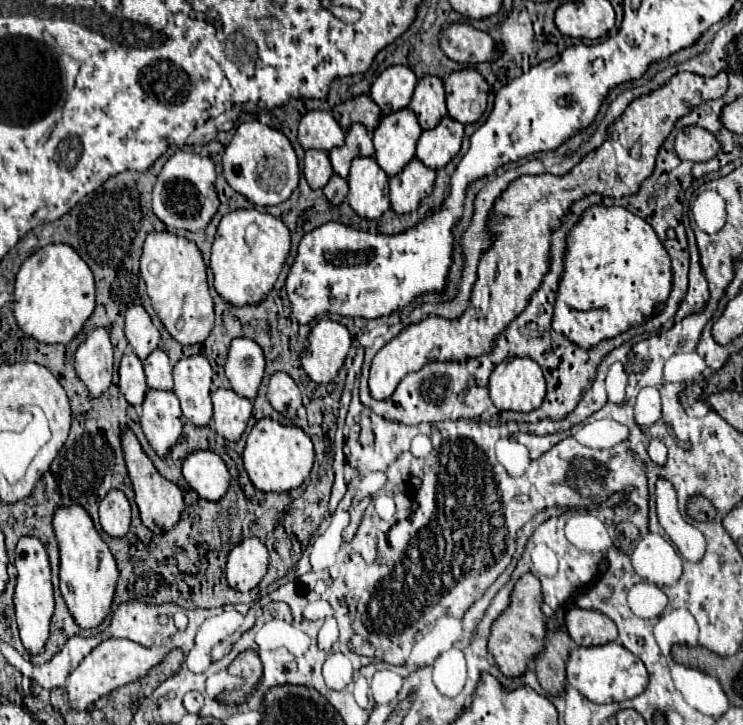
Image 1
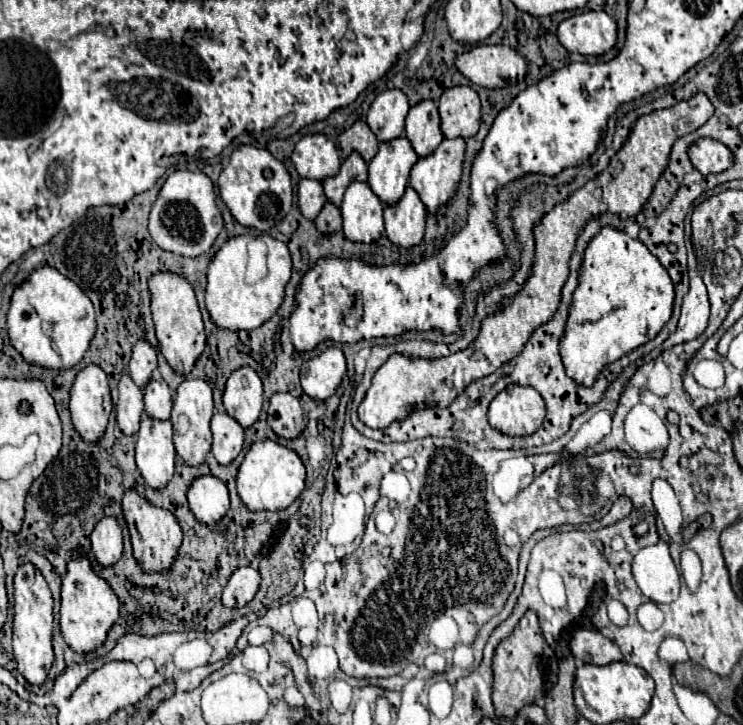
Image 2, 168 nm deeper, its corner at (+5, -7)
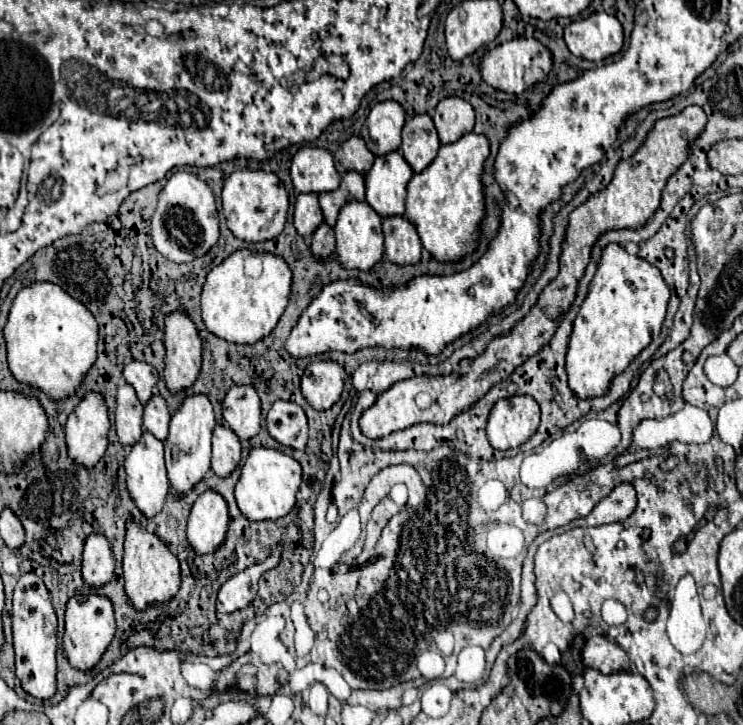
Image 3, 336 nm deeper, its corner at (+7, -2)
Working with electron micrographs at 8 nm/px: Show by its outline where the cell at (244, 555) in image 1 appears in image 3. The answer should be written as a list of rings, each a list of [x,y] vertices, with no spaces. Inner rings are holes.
[[[253,565],[227,579],[217,595],[217,611],[233,613],[245,609],[257,595],[257,581],[261,575],[263,575],[261,567]]]

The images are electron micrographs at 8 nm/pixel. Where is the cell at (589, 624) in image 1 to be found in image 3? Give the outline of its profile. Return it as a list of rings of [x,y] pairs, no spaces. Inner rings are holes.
[[[605,635],[589,637],[583,647],[583,663],[601,673],[619,673],[629,671],[627,653]]]

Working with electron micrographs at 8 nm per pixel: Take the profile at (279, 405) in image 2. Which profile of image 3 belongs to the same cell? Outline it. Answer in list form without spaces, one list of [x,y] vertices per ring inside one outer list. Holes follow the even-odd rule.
[[[275,401],[267,415],[267,431],[289,449],[305,449],[307,445],[307,417],[297,403]]]

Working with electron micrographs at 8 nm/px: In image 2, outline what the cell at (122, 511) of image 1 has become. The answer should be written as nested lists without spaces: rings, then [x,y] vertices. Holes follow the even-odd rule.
[[[115,516],[101,518],[91,532],[91,548],[103,566],[115,564],[123,554],[123,534]]]

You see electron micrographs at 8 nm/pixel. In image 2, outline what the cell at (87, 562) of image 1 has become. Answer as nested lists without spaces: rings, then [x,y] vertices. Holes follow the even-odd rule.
[[[75,548],[71,554],[71,560],[67,562],[67,570],[61,576],[61,632],[65,642],[75,652],[93,652],[99,648],[113,622],[119,618],[119,600],[115,598],[115,592],[111,586],[107,586],[107,580],[101,578],[93,566],[91,560],[85,556],[81,548]]]

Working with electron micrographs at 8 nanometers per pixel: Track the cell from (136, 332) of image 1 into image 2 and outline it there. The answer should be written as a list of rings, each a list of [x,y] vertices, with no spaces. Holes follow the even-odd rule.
[[[139,338],[133,346],[133,354],[131,354],[131,362],[129,362],[131,378],[135,380],[137,386],[145,388],[145,384],[153,376],[155,368],[157,368],[157,350],[145,338]]]

